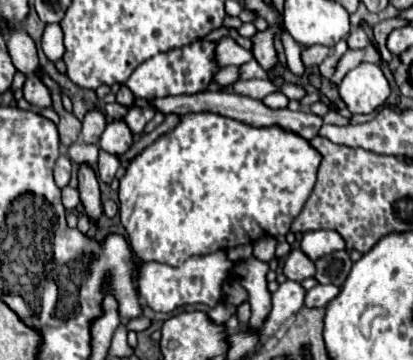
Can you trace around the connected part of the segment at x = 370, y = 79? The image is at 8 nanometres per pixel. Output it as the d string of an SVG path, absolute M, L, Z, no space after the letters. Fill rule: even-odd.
M361 62L339 84L339 94L353 114L371 114L389 98L389 82L379 64Z

